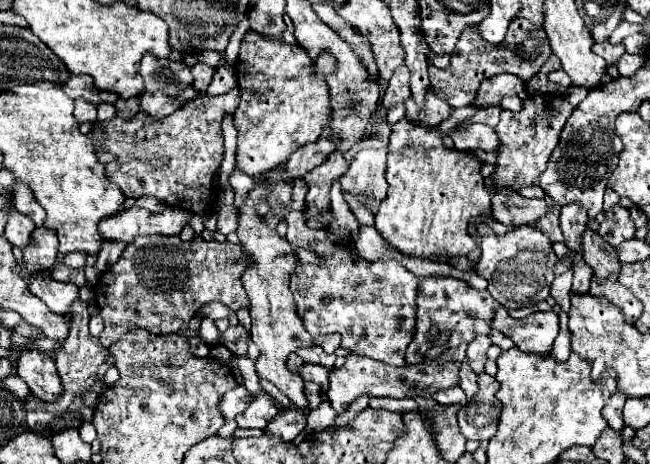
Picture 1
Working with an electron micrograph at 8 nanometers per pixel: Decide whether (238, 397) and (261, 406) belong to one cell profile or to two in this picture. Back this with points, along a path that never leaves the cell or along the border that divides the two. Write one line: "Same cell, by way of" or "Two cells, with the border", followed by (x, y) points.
Two cells, with the border (235, 420), (253, 401), (253, 394)

